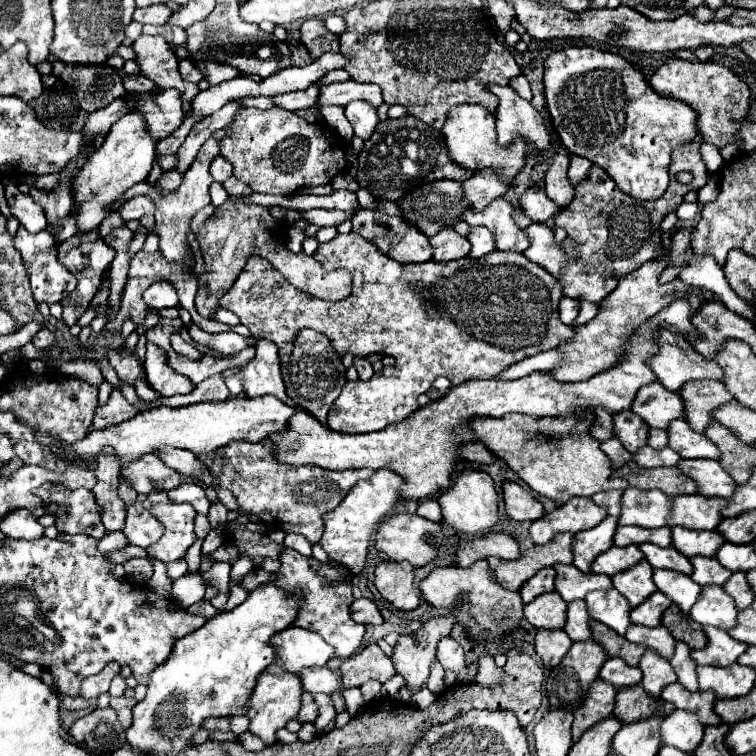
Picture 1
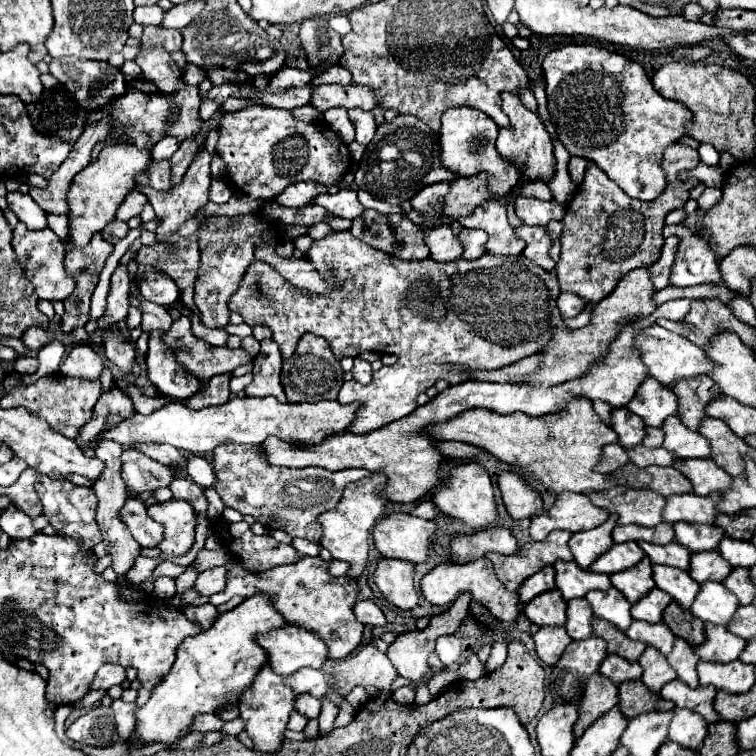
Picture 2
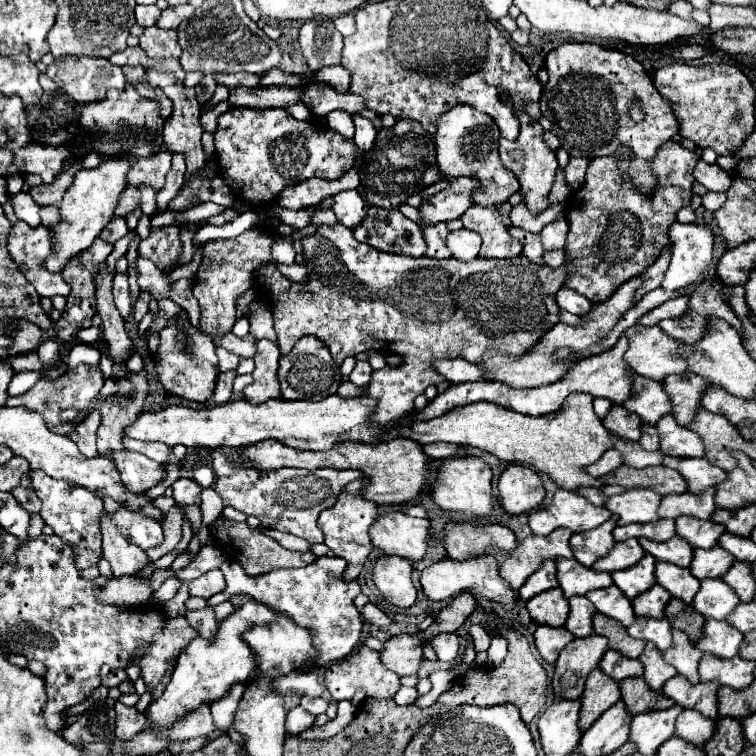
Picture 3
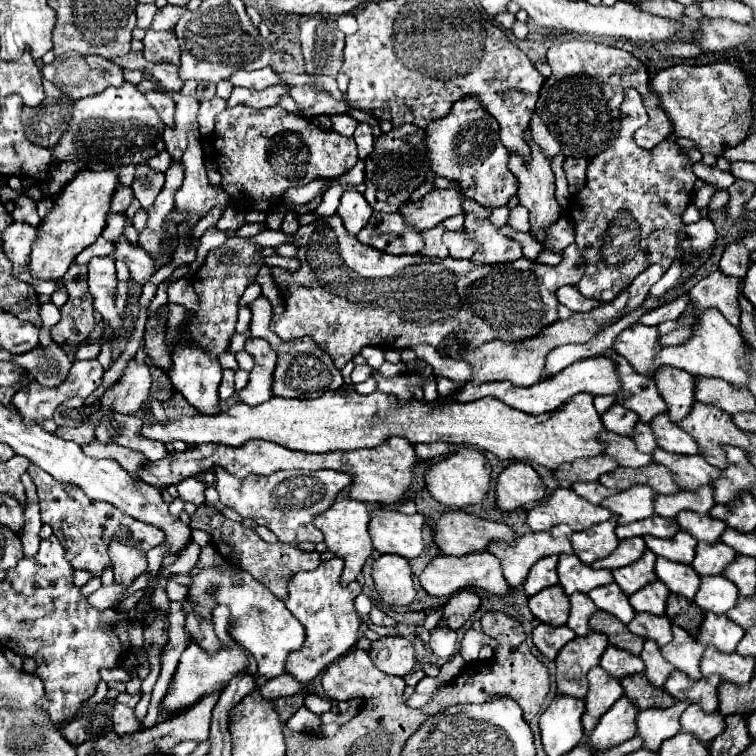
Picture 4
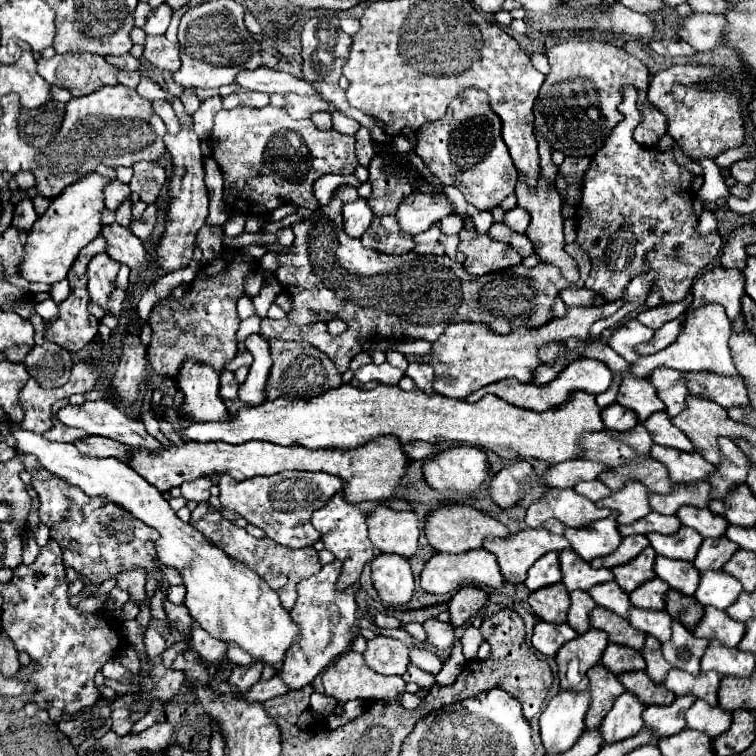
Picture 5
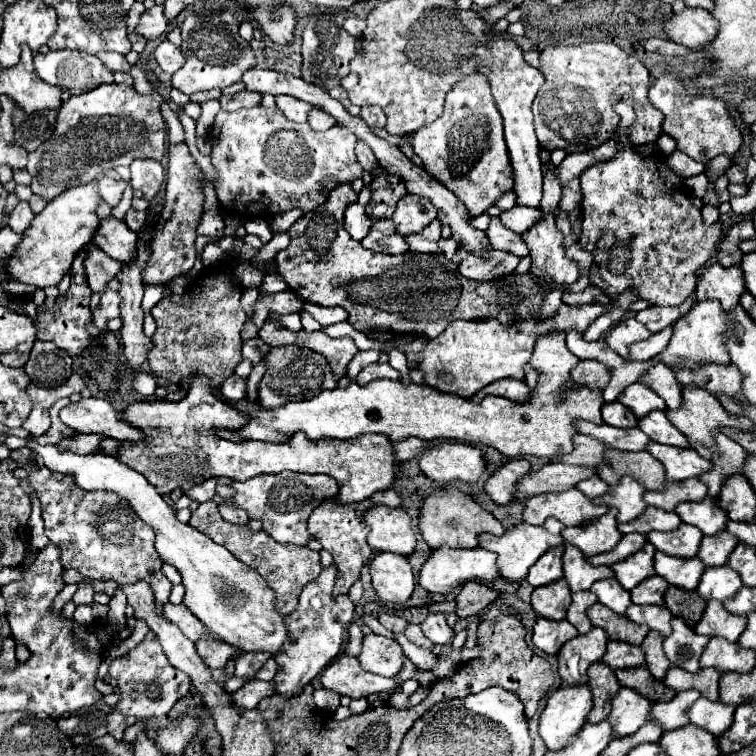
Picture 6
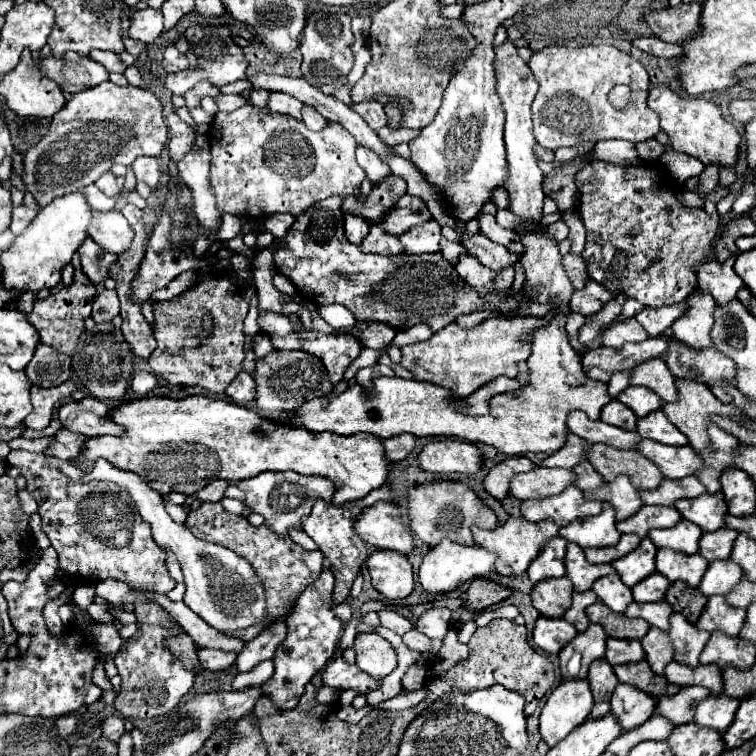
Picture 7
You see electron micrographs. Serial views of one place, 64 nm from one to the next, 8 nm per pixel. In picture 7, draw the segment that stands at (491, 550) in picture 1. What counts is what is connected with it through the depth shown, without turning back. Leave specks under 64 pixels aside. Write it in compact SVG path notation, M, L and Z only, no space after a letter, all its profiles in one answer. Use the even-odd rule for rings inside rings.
M428 480L420 486L410 488L410 492L408 492L408 516L410 516L408 526L428 546L436 546L444 538L450 538L452 542L458 542L458 544L472 546L474 544L472 530L470 530L472 526L492 530L498 524L496 514L478 498L476 492L470 490L466 484L454 482L454 480Z

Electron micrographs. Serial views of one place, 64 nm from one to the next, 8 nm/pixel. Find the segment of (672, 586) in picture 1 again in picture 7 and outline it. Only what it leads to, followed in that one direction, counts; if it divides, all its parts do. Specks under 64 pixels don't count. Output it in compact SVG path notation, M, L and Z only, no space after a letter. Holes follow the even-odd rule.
M660 548L656 554L656 570L664 574L670 582L684 580L696 588L700 586L706 568L708 560L704 560L698 552L688 556L684 552L672 552L668 548Z

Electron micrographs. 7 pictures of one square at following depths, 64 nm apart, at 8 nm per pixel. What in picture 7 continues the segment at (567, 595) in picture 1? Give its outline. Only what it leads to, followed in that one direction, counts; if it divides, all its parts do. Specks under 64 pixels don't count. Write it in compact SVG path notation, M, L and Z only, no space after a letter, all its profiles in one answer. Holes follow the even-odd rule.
M568 544L568 552L566 552L566 576L572 580L574 590L576 592L584 592L590 590L592 584L614 572L612 564L590 564L584 558L584 550L576 544Z

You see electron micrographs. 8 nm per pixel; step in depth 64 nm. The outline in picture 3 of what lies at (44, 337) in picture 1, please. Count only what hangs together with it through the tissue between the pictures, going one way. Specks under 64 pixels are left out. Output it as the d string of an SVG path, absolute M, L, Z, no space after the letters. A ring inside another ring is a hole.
M16 320L14 326L16 326L14 336L10 334L12 344L8 346L8 352L10 352L10 354L26 354L26 352L32 352L32 350L36 350L38 344L44 340L42 330L36 328L36 324L32 324L32 322Z

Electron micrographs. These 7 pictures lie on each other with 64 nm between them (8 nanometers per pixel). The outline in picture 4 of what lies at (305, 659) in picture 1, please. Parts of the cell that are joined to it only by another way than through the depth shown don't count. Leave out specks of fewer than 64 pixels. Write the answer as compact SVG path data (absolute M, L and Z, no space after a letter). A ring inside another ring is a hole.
M228 562L202 568L198 574L192 576L188 600L192 602L194 614L200 620L212 620L212 610L218 604L228 606L230 608L228 634L256 658L260 674L264 674L266 678L280 676L284 674L288 652L304 644L304 626L288 612L284 602L278 600L262 582L258 582L246 570L236 568L238 566L230 566ZM234 578L240 578L238 584L234 582Z

